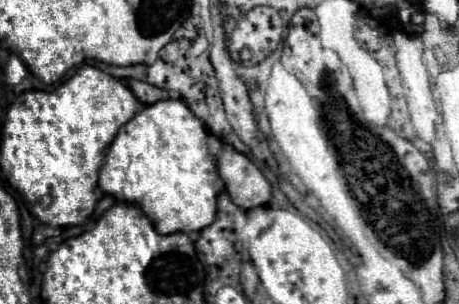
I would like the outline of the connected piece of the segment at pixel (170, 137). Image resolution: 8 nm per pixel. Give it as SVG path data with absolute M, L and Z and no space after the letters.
M183 100L145 106L115 136L99 172L99 188L119 202L139 206L159 234L207 228L217 212L217 166L207 148L207 128Z

